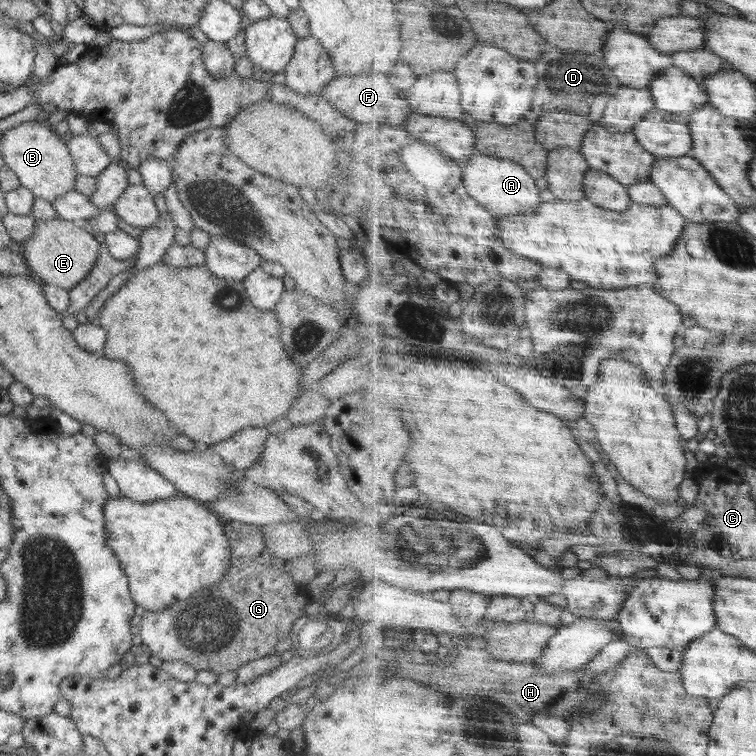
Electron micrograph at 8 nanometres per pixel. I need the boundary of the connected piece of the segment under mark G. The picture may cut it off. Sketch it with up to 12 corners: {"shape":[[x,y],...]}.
{"shape":[[223,521],[230,568],[144,610],[163,661],[236,672],[274,655],[310,601],[260,526]]}

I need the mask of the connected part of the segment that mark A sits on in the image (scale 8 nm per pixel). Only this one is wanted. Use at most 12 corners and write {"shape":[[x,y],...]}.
{"shape":[[479,152],[470,194],[497,215],[534,216],[544,200],[519,162]]}

